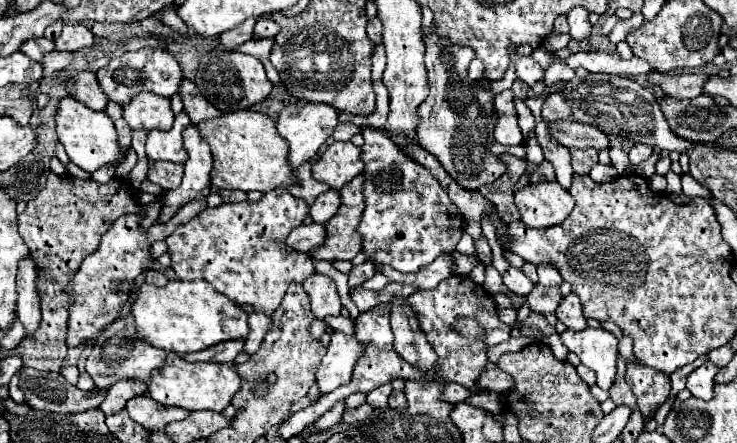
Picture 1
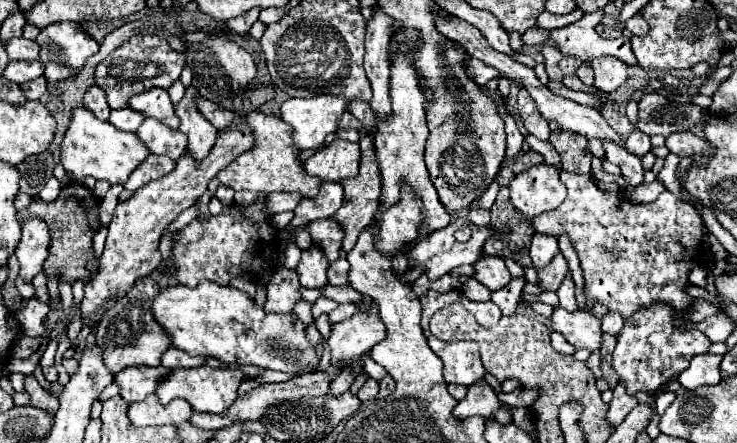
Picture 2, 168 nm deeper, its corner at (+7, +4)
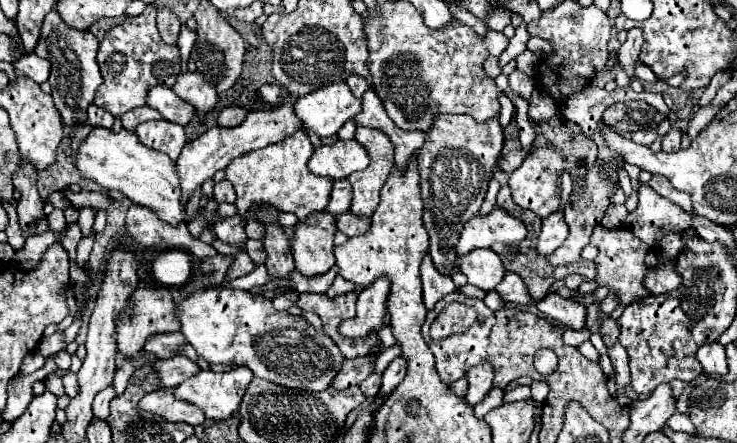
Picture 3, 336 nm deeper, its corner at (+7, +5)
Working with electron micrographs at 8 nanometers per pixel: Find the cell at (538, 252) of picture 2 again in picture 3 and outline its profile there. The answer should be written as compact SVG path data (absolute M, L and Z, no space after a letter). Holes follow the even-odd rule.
M559 212L547 216L543 220L543 230L541 230L541 236L537 240L539 254L549 256L553 250L557 250L563 244L563 240L567 236L569 236L569 226L567 226L565 218Z

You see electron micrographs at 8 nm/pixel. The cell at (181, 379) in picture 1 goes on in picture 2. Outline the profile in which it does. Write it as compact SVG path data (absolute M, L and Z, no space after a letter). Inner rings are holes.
M201 365L201 367L193 367L193 369L171 369L163 379L157 381L155 393L163 393L163 395L157 395L159 403L163 403L163 405L167 405L179 397L179 399L185 399L195 411L221 413L237 399L237 387L239 387L241 379L243 379L243 373L239 369L229 369L229 367L213 369L209 365Z

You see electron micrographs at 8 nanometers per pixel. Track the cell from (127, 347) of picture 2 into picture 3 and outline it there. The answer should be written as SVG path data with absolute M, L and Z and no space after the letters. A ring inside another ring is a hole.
M137 288L129 302L127 308L119 314L117 322L117 346L119 354L125 358L135 358L141 354L143 344L149 336L159 334L159 332L177 332L179 330L179 320L177 320L177 306L173 302L173 296L169 288Z

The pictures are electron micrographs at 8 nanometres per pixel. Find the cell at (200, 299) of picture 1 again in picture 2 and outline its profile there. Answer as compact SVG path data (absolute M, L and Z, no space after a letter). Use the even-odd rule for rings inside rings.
M201 281L197 287L173 285L165 287L153 299L153 317L163 327L171 343L187 351L189 355L203 355L203 357L217 357L223 363L239 363L239 365L257 365L261 369L275 369L283 373L313 373L317 371L319 357L315 355L313 345L305 337L305 325L293 315L267 315L261 307L253 303L251 297L233 289L221 287L213 281Z

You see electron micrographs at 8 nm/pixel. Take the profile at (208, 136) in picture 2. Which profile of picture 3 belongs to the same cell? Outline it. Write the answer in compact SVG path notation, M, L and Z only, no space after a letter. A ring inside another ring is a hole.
M183 72L179 74L173 92L179 98L185 98L185 102L193 104L197 114L209 112L217 102L217 90L209 86L209 82L199 72Z

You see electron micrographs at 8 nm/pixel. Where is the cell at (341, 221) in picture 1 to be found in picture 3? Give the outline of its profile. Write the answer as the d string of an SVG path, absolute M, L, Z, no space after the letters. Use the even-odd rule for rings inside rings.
M363 126L357 128L355 140L367 148L371 164L365 170L353 172L349 176L349 182L353 186L351 212L371 216L379 204L379 190L385 186L387 178L395 170L393 144L385 132Z

